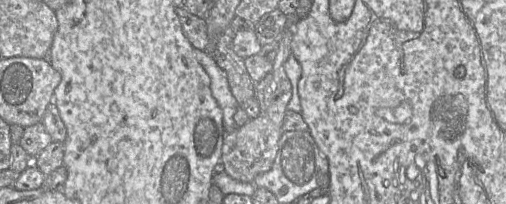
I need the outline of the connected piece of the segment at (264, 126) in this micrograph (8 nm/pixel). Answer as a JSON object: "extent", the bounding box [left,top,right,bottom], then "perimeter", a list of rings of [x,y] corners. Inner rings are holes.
{"extent":[220,17,298,183],"perimeter":[[[298,17],[289,20],[288,27],[278,41],[278,51],[272,69],[273,98],[269,107],[257,118],[250,119],[243,126],[236,127],[231,132],[224,134],[220,162],[224,165],[225,172],[237,181],[252,183],[257,176],[272,168],[277,156],[279,140],[283,134],[283,120],[292,96],[292,86],[285,72],[285,62],[292,54],[294,24],[297,20]]]}

